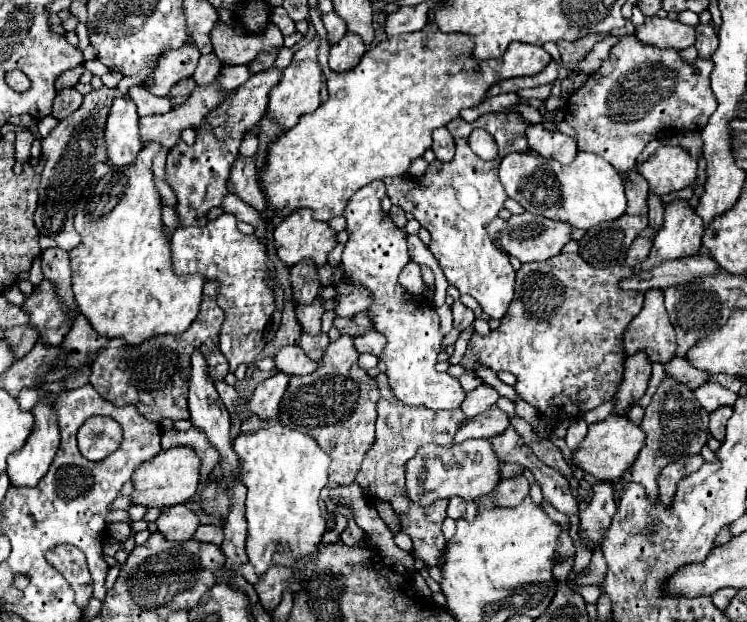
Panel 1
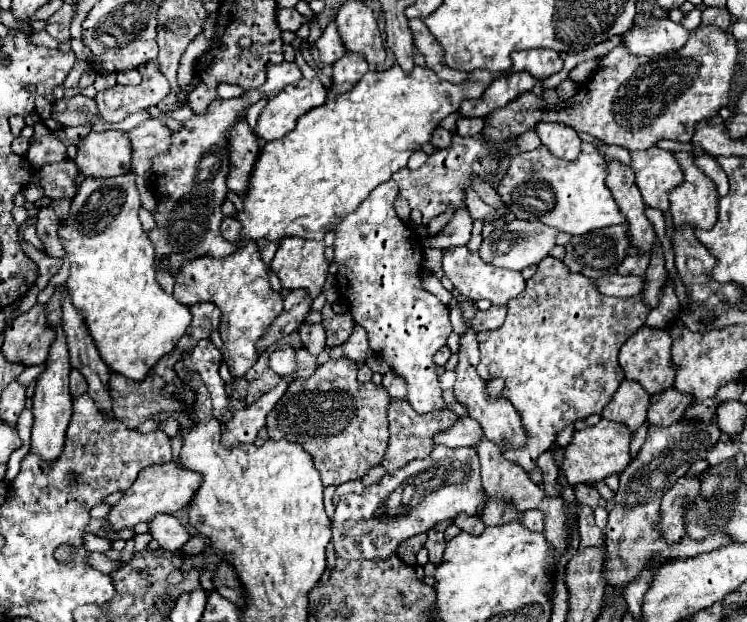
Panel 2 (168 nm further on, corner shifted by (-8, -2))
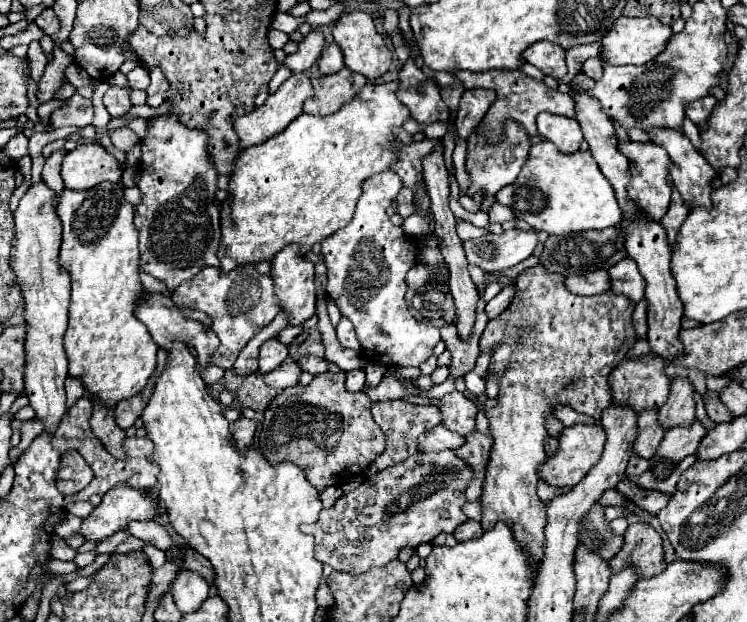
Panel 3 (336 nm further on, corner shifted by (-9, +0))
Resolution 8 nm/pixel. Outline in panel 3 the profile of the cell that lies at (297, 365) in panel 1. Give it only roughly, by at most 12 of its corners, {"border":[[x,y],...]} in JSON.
{"border":[[275,338],[259,348],[259,372],[275,370],[287,358],[287,346]]}

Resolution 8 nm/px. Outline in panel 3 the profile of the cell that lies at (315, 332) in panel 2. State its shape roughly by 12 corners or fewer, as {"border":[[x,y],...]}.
{"border":[[317,356],[299,360],[299,368],[311,376],[325,374],[327,362]]}

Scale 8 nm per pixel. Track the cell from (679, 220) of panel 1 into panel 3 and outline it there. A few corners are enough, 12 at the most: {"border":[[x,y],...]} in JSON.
{"border":[[647,130],[689,208],[711,206],[713,166],[681,130]]}

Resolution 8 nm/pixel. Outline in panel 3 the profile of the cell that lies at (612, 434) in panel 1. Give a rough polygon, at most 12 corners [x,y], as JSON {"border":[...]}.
{"border":[[575,424],[559,436],[557,452],[539,478],[575,486],[603,452],[601,426]]}

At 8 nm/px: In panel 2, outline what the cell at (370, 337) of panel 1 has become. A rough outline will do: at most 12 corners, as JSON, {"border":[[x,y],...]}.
{"border":[[354,328],[354,334],[342,344],[344,356],[366,362],[374,354],[366,330]]}

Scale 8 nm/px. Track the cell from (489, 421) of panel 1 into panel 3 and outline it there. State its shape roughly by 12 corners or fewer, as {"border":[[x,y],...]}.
{"border":[[435,426],[417,440],[419,452],[457,450],[463,436]]}

